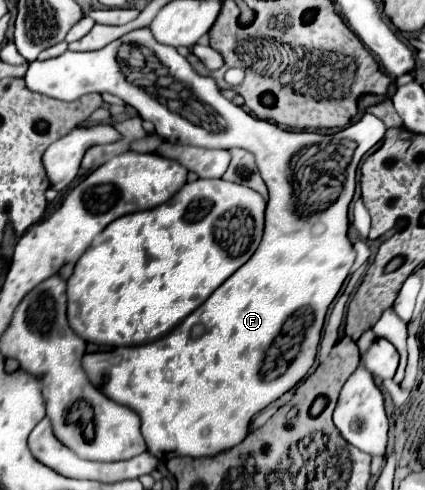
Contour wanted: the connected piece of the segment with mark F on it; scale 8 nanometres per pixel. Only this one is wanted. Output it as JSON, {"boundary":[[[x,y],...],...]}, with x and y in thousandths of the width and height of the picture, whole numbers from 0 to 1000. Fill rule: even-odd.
{"boundary":[[[351,57],[313,61],[313,65],[294,69],[294,73],[285,73],[280,82],[271,82],[266,90],[252,90],[247,98],[224,102],[224,106],[162,106],[162,102],[158,102],[153,110],[144,110],[144,114],[134,114],[134,118],[120,118],[120,122],[101,122],[101,127],[96,127],[96,122],[82,122],[82,127],[73,127],[68,139],[64,139],[59,171],[64,171],[68,184],[92,188],[92,192],[106,192],[106,196],[120,196],[120,200],[134,200],[134,192],[214,192],[214,188],[242,192],[242,188],[256,188],[256,192],[271,192],[271,196],[280,196],[285,204],[294,204],[304,216],[313,216],[336,245],[360,249],[360,253],[365,253],[365,269],[369,269],[384,286],[393,286],[393,290],[449,294],[449,298],[473,298],[473,302],[520,298],[520,302],[529,302],[529,306],[539,306],[539,302],[576,302],[576,306],[586,306],[591,314],[600,314],[609,351],[614,351],[614,359],[619,359],[619,367],[624,367],[624,376],[628,376],[628,384],[633,384],[633,412],[628,412],[628,433],[624,433],[624,478],[619,478],[619,490],[614,490],[605,514],[591,522],[591,531],[576,535],[548,563],[539,563],[539,571],[529,571],[529,580],[520,580],[520,584],[501,596],[501,604],[492,604],[492,612],[482,612],[454,641],[445,641],[402,682],[393,682],[393,686],[384,686],[384,690],[374,690],[374,694],[365,694],[365,698],[355,698],[355,702],[341,702],[341,706],[304,706],[304,710],[280,706],[280,710],[266,710],[266,714],[256,714],[256,718],[219,718],[219,722],[205,722],[205,727],[195,731],[195,751],[200,751],[209,776],[214,776],[228,792],[238,792],[238,800],[247,800],[247,808],[256,808],[256,812],[271,816],[275,824],[304,829],[308,837],[318,837],[318,841],[327,845],[327,853],[332,853],[332,884],[341,898],[346,918],[374,941],[381,939],[391,943],[416,931],[449,931],[449,935],[506,931],[506,927],[515,927],[515,922],[525,922],[525,918],[539,918],[539,914],[567,906],[567,902],[576,898],[576,890],[586,886],[591,853],[595,853],[605,841],[614,841],[624,829],[633,829],[638,820],[647,820],[656,808],[666,808],[675,796],[685,796],[704,776],[718,771],[718,767],[666,767],[666,771],[652,771],[652,776],[642,776],[642,780],[619,780],[614,767],[609,767],[619,735],[595,735],[595,718],[605,718],[605,710],[624,710],[624,702],[633,702],[633,694],[642,694],[642,686],[652,686],[652,669],[661,669],[661,653],[671,653],[671,645],[680,645],[680,637],[689,637],[689,629],[708,629],[708,620],[736,620],[736,633],[741,633],[736,669],[746,669],[746,673],[727,673],[727,686],[718,690],[718,702],[708,706],[708,731],[713,731],[713,735],[704,735],[704,739],[718,739],[718,743],[694,743],[694,747],[699,747],[699,763],[722,763],[722,759],[704,759],[704,755],[727,755],[727,751],[736,747],[741,722],[746,722],[746,706],[751,706],[751,698],[755,698],[755,669],[760,669],[760,653],[765,653],[769,629],[774,629],[774,620],[784,616],[784,608],[793,604],[793,596],[802,592],[812,567],[821,563],[821,551],[826,551],[826,543],[831,543],[831,531],[835,531],[831,498],[826,498],[821,486],[816,486],[816,465],[821,465],[816,424],[821,424],[821,412],[826,412],[826,404],[831,404],[831,396],[835,396],[835,343],[831,343],[831,335],[826,335],[826,343],[816,347],[802,400],[798,400],[784,416],[774,416],[774,420],[765,424],[765,433],[746,433],[746,441],[727,441],[727,449],[718,449],[718,441],[699,441],[699,433],[689,433],[689,376],[680,376],[680,327],[685,327],[704,306],[713,306],[713,302],[722,302],[722,298],[732,298],[732,294],[755,294],[755,286],[788,286],[788,282],[798,282],[798,286],[807,286],[807,282],[831,286],[835,273],[840,273],[840,278],[845,278],[845,331],[849,331],[849,322],[854,322],[892,286],[901,286],[901,278],[906,278],[906,253],[901,253],[887,237],[859,233],[859,237],[845,245],[845,253],[831,253],[831,261],[840,261],[840,265],[812,261],[812,265],[802,265],[802,269],[793,269],[793,273],[784,273],[784,278],[760,278],[760,273],[746,273],[746,269],[689,269],[689,265],[675,269],[675,265],[666,265],[666,261],[638,253],[638,249],[595,241],[595,237],[581,233],[567,216],[553,216],[544,204],[534,204],[534,200],[520,192],[520,184],[515,184],[515,176],[511,176],[511,167],[506,167],[501,159],[487,159],[487,155],[464,151],[464,147],[454,143],[454,135],[440,127],[440,118],[431,118],[407,94],[374,90],[374,86],[360,78],[360,69],[355,69]],[[468,657],[482,661],[482,682],[454,690],[449,673],[454,673],[454,665],[468,661]]]}

